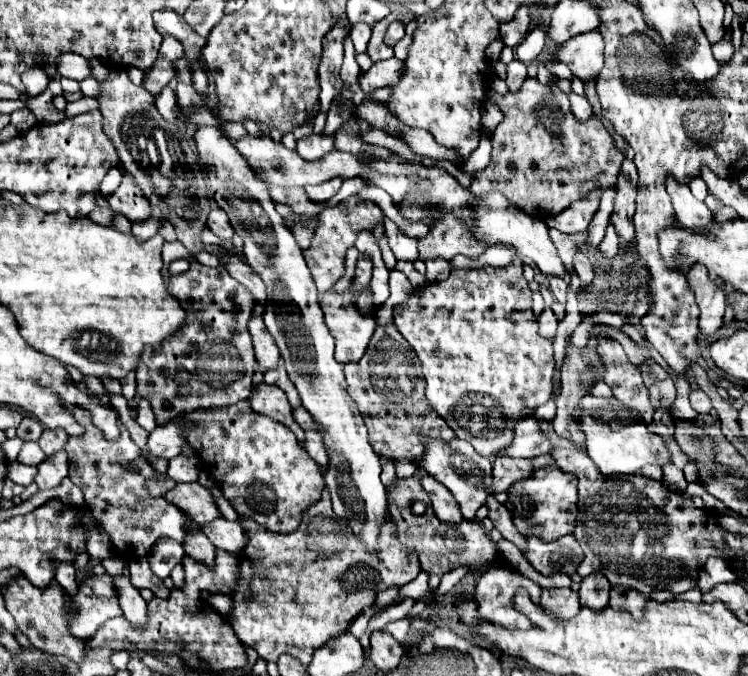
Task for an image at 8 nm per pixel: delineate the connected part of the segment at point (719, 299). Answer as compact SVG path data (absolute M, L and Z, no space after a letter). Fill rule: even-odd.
M693 266L693 270L687 270L685 276L689 282L689 290L695 294L697 306L701 310L699 330L705 336L711 336L723 326L727 296L721 286L713 286L713 282L709 282L709 274L705 274L705 266Z

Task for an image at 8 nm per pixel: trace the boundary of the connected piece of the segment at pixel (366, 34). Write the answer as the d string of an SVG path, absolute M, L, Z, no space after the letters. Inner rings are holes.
M355 24L349 36L353 38L355 50L357 52L365 52L367 50L367 44L369 44L369 38L371 38L371 28L367 24Z

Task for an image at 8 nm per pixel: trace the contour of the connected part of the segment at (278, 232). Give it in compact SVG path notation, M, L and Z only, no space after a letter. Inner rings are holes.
M249 170L247 180L235 188L239 188L235 190L235 196L231 196L231 190L213 190L213 200L227 212L233 230L245 240L243 252L249 266L253 266L267 284L267 290L271 290L271 302L267 304L263 320L281 350L287 376L299 390L303 408L323 428L321 436L329 452L329 464L323 476L325 486L331 492L333 510L359 536L359 540L365 540L371 548L377 544L377 526L389 520L385 514L387 494L379 478L379 456L367 440L367 428L357 404L347 394L343 364L333 358L333 336L323 322L317 288L313 286L301 248L291 230L285 230L285 220L277 214L275 204L269 198L269 184L255 178ZM305 366L311 366L311 374L305 372Z

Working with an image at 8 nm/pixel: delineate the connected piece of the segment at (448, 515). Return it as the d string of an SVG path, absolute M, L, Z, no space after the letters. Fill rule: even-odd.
M429 476L421 478L421 486L427 490L427 494L429 494L431 502L433 502L435 516L441 522L447 522L447 524L463 522L461 512L457 510L457 504L455 504L453 496L449 494L449 490L445 490L445 486L441 486L435 478L429 478Z

